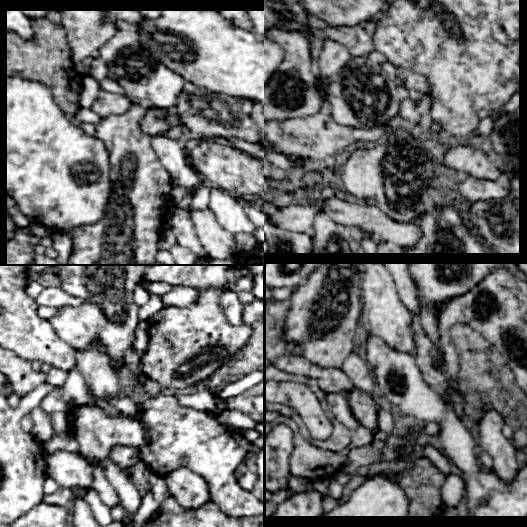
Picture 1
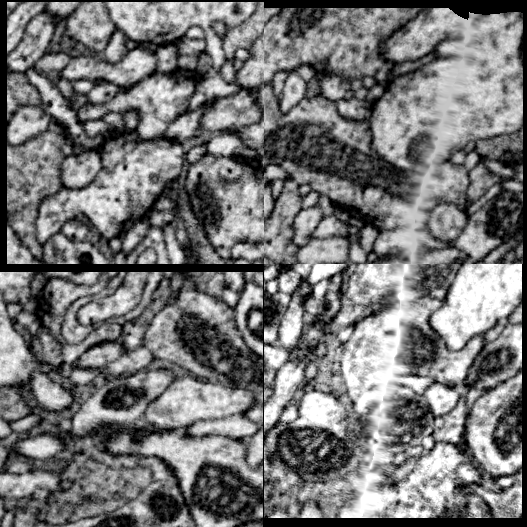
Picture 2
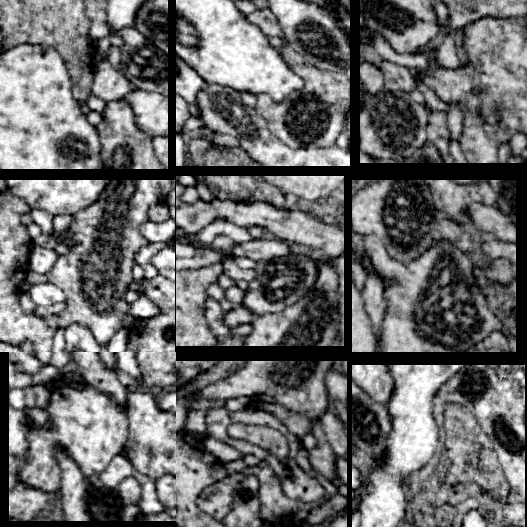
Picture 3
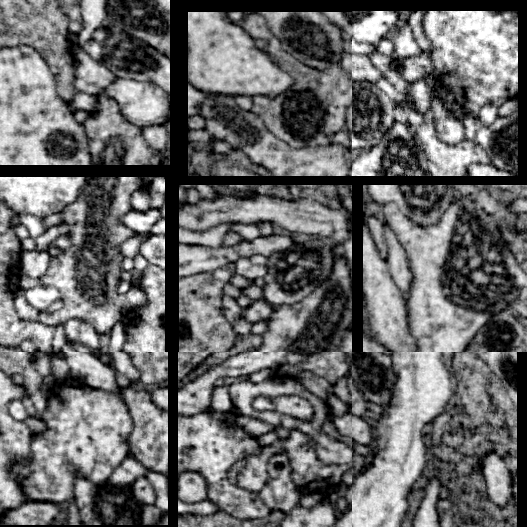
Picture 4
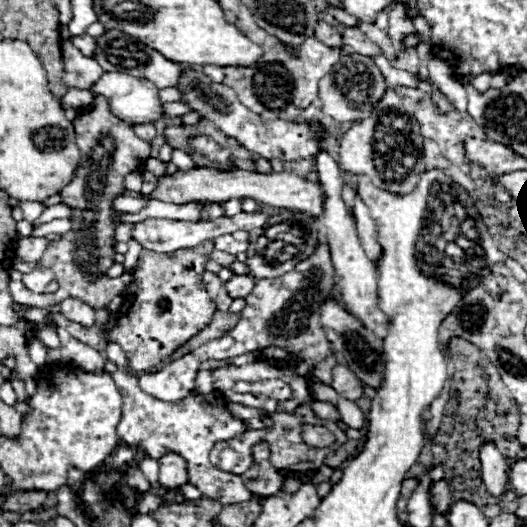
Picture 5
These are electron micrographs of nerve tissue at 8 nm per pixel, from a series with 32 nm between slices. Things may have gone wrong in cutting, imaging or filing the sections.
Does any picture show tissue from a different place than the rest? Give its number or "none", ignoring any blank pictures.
none

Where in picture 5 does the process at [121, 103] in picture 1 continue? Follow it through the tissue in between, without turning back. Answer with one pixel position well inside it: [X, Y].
[80, 72]

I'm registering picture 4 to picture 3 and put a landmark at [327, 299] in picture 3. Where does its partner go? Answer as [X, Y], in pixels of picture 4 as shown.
[343, 284]

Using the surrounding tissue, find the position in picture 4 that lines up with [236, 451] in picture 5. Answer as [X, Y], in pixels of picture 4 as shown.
[253, 468]

